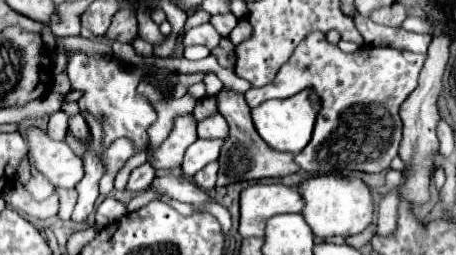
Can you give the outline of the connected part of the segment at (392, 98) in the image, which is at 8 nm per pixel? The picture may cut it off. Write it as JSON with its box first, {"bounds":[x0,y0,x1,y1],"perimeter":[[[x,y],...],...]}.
{"bounds":[246,33,426,175],"perimeter":[[[310,33],[296,47],[294,55],[280,67],[274,81],[266,87],[250,89],[246,93],[246,101],[250,107],[258,107],[268,99],[284,99],[292,97],[304,89],[314,89],[322,101],[322,109],[316,117],[316,127],[312,139],[306,149],[294,155],[294,161],[300,165],[300,171],[312,175],[330,175],[340,171],[364,171],[364,173],[380,173],[390,169],[390,161],[398,155],[398,147],[402,141],[402,119],[398,115],[400,105],[406,97],[418,87],[418,75],[424,67],[426,55],[400,51],[394,47],[364,47],[356,53],[342,53],[338,47],[328,43],[324,33]]]}

